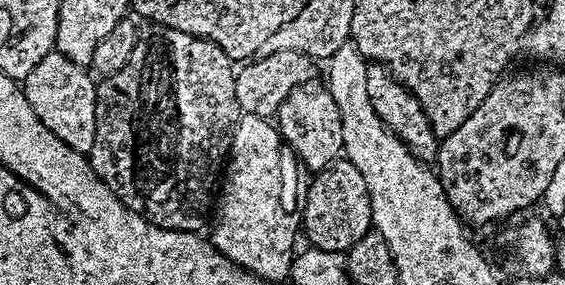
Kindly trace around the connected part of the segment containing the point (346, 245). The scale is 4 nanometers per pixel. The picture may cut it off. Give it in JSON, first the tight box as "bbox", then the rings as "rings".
{"bbox":[301,158,373,253],"rings":[[[340,158],[325,170],[314,173],[312,180],[315,181],[308,188],[306,185],[305,203],[301,208],[301,228],[307,231],[306,243],[323,251],[346,253],[373,228],[365,178],[361,178],[361,170],[357,170],[350,160]]]}

